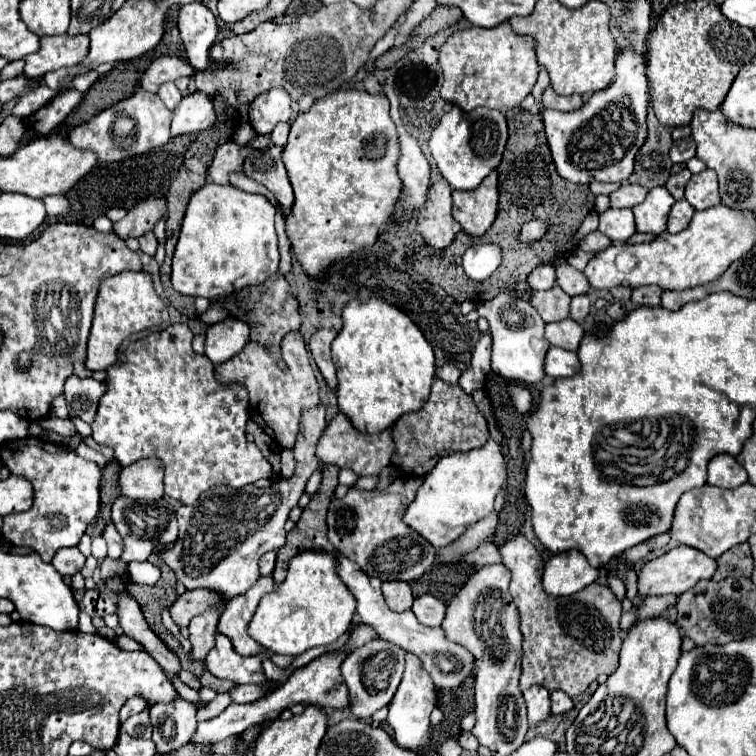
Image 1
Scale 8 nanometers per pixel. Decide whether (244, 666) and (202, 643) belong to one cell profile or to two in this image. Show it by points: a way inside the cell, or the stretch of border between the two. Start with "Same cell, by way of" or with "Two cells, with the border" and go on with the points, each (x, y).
Two cells, with the border (205, 661), (206, 657), (208, 656), (208, 653), (210, 653), (210, 651), (213, 649), (213, 646), (215, 645), (215, 634), (217, 632)

